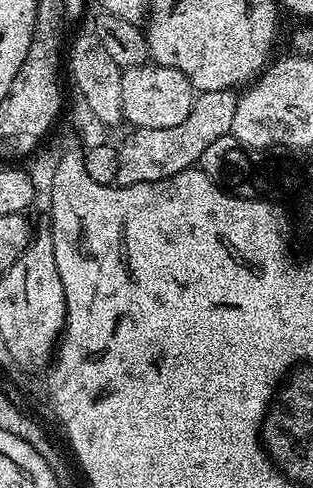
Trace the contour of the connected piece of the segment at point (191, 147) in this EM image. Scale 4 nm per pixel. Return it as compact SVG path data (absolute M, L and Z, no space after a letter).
M231 88L202 92L194 99L191 114L187 114L187 118L183 118L179 126L167 126L167 130L150 128L129 130L122 138L121 144L116 145L119 158L116 183L123 188L136 184L150 184L200 165L203 150L207 150L207 146L211 146L215 138L223 138L232 133L237 98L238 93Z

